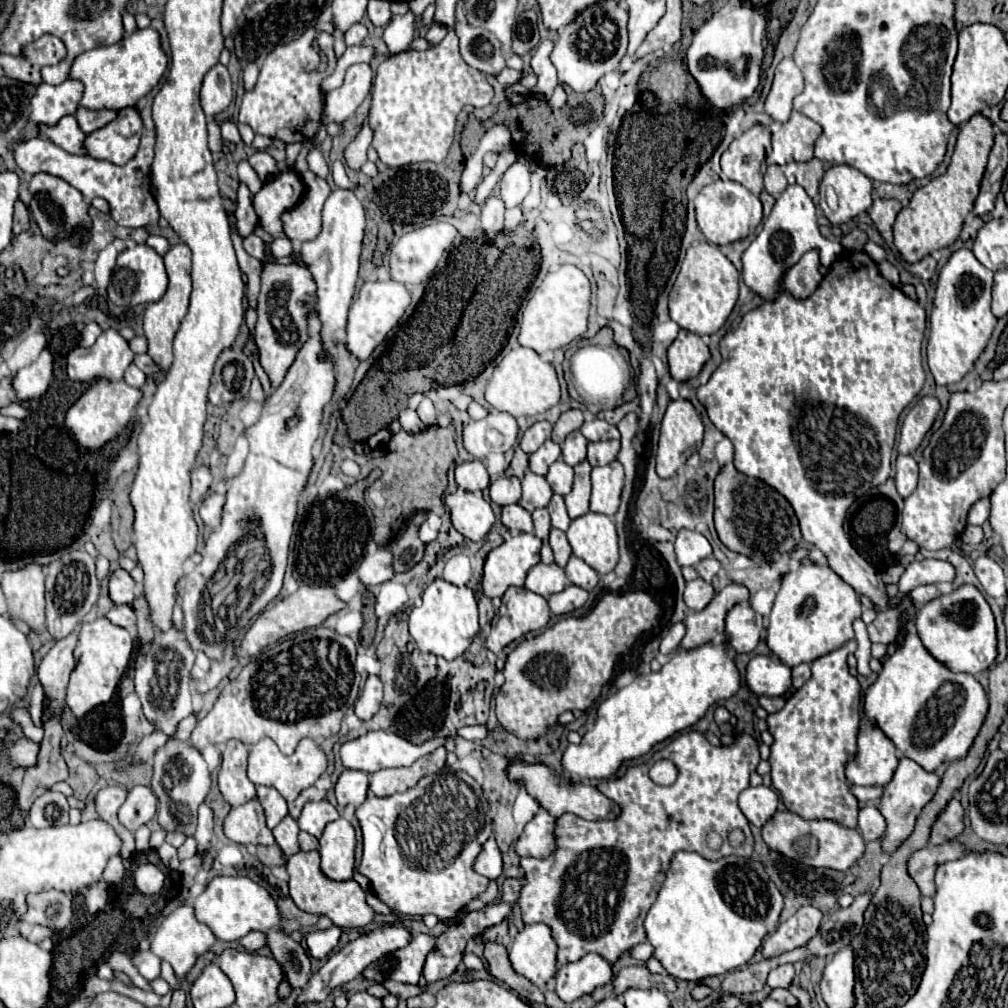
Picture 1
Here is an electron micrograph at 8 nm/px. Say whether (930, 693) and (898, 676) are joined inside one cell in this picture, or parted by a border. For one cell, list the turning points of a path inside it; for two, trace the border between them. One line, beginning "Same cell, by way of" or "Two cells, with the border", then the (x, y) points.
Same cell, by way of (909, 694)

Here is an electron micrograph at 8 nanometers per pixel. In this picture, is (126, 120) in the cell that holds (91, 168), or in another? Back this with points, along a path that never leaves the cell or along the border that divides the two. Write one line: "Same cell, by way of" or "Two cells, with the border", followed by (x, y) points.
Two cells, with the border (87, 156), (123, 166), (132, 159), (132, 156), (135, 156), (142, 134), (146, 132)

